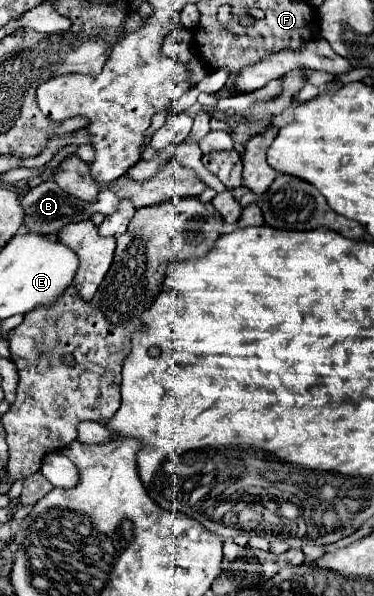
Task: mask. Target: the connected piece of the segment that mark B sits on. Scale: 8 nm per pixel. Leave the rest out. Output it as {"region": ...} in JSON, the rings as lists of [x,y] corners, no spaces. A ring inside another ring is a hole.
{"region":[[[45,181],[37,187],[33,187],[27,195],[23,195],[21,203],[23,203],[23,209],[25,209],[25,227],[27,231],[39,231],[39,233],[57,233],[61,227],[69,225],[69,223],[75,223],[75,221],[83,221],[83,219],[89,219],[93,213],[105,213],[105,215],[111,215],[117,205],[119,205],[119,197],[115,193],[115,189],[111,189],[109,185],[103,185],[101,187],[101,193],[99,193],[99,199],[95,203],[87,203],[87,201],[81,201],[81,199],[75,199],[75,197],[69,197],[55,181]]]}

